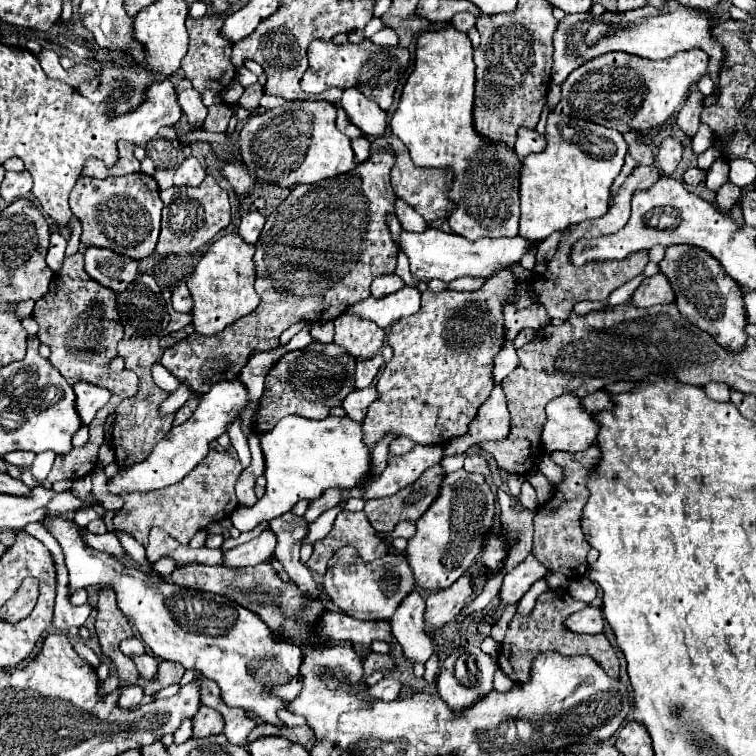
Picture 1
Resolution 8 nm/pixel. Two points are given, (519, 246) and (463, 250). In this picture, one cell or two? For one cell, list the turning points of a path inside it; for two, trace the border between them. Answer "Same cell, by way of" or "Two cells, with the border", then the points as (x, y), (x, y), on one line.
Same cell, by way of (491, 250)

